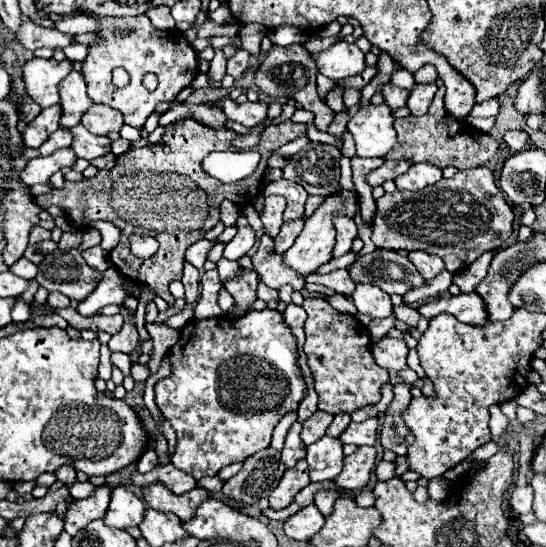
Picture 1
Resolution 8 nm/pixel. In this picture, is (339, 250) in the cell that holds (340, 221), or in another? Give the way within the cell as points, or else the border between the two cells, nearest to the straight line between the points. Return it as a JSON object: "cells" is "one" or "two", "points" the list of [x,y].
{"cells":"one","points":[[345,236]]}

